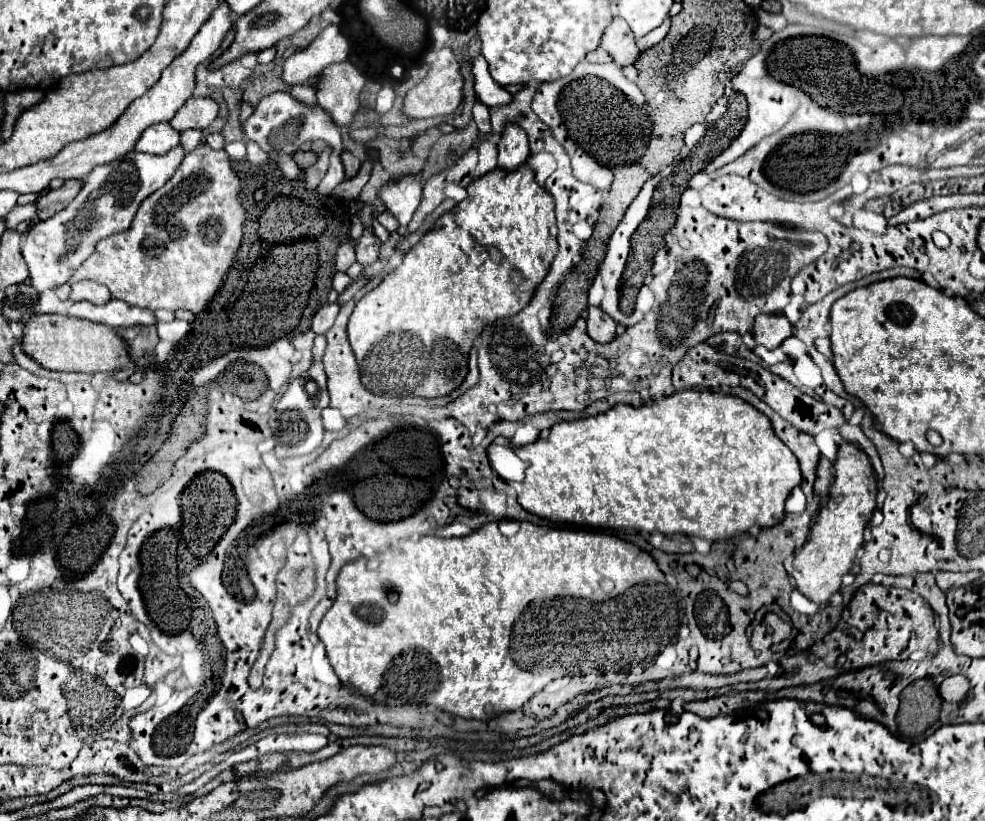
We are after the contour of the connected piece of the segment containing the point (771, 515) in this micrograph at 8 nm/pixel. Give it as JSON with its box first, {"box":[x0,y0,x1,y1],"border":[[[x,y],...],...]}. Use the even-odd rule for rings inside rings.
{"box":[513,390,801,542],"border":[[[683,390],[675,392],[673,396],[665,396],[661,400],[643,404],[639,408],[627,406],[627,404],[617,404],[609,412],[585,418],[585,420],[575,420],[575,422],[559,422],[549,430],[549,436],[543,440],[539,438],[535,444],[515,448],[515,454],[527,462],[527,474],[521,482],[513,482],[513,488],[517,490],[517,502],[531,514],[539,518],[547,518],[553,522],[571,522],[571,524],[581,524],[581,526],[595,526],[595,528],[605,528],[605,530],[639,530],[639,532],[661,532],[661,534],[683,534],[683,536],[697,536],[705,538],[709,542],[717,540],[727,540],[735,538],[737,532],[747,532],[753,526],[767,528],[775,526],[785,518],[785,500],[791,494],[795,486],[801,484],[801,472],[799,472],[799,462],[789,452],[787,446],[773,434],[773,428],[769,426],[769,418],[761,414],[759,410],[753,410],[747,402],[741,402],[739,398],[733,398],[729,394],[721,392],[697,392],[697,390]]]}

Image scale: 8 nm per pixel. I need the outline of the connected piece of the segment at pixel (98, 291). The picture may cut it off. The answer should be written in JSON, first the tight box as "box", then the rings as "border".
{"box":[71,280,111,304],"border":[[[81,280],[73,284],[73,292],[71,292],[71,302],[79,302],[79,300],[87,300],[91,304],[107,304],[111,300],[111,294],[107,286],[101,286],[91,280]]]}

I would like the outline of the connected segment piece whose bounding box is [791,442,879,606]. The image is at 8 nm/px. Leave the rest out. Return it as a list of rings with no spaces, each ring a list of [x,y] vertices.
[[[849,442],[839,444],[833,468],[835,480],[831,486],[829,500],[821,506],[817,514],[811,540],[805,542],[803,550],[795,556],[793,562],[795,570],[791,574],[795,578],[797,590],[819,606],[829,604],[831,596],[841,590],[843,576],[849,574],[857,550],[863,546],[863,532],[877,508],[877,492],[879,492],[875,470],[871,468],[871,462],[861,448]]]

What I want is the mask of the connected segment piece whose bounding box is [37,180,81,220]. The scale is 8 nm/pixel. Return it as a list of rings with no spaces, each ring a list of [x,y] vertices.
[[[65,180],[59,190],[49,190],[47,194],[39,196],[39,200],[37,200],[37,218],[47,220],[53,214],[61,212],[77,196],[79,188],[81,188],[81,180]]]

